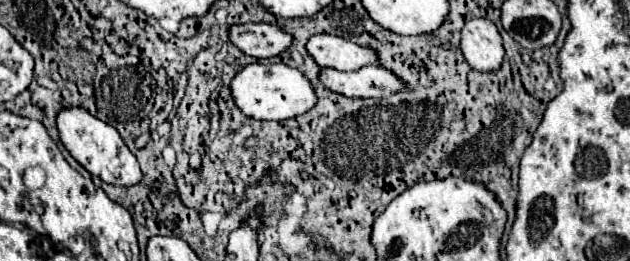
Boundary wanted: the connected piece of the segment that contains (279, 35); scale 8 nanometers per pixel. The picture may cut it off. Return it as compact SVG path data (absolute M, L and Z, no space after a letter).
M244 23L230 29L230 41L246 55L270 59L282 55L292 43L290 33L272 23Z

